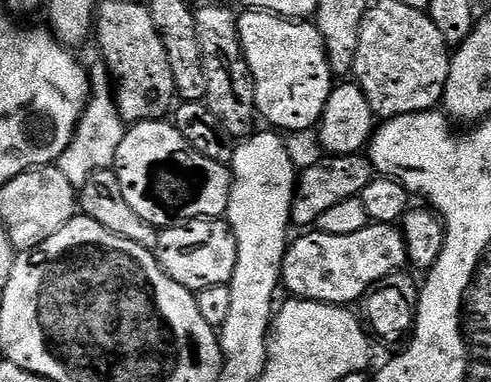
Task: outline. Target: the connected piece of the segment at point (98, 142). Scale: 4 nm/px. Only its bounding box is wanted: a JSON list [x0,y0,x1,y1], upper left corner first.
[58,58,127,190]

